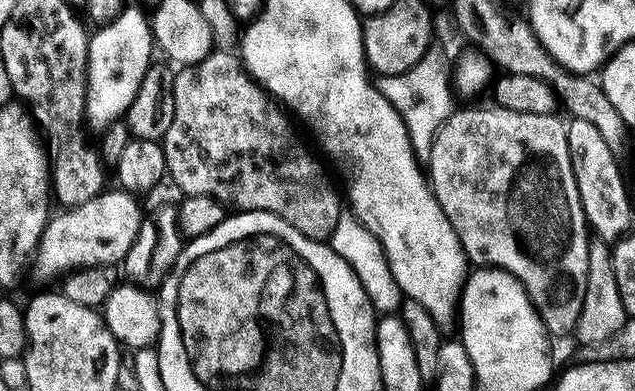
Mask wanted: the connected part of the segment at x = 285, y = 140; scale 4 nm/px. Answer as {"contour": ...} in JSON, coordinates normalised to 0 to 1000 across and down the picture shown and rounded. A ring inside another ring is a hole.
{"contour":[[[335,125],[332,138],[324,141],[317,159],[307,159],[304,169],[293,169],[276,182],[271,205],[271,243],[274,246],[274,307],[268,307],[268,327],[261,327],[261,348],[255,358],[258,379],[258,432],[263,453],[271,455],[271,465],[280,483],[290,486],[291,499],[299,496],[332,496],[335,506],[351,517],[354,529],[370,532],[373,540],[405,537],[406,542],[425,542],[450,573],[469,583],[483,609],[510,614],[521,601],[523,588],[532,573],[539,545],[539,506],[529,499],[529,486],[523,478],[520,458],[510,448],[510,435],[504,427],[504,414],[491,394],[483,394],[472,376],[472,363],[466,355],[466,343],[460,335],[460,322],[441,292],[428,292],[427,271],[409,246],[411,233],[402,217],[394,215],[392,202],[380,184],[375,159],[361,130]]]}

